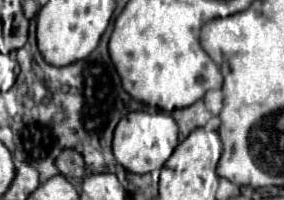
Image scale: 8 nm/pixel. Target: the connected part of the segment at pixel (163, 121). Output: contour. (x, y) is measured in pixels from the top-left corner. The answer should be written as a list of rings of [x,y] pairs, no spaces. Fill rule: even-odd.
[[[133,111],[127,113],[119,125],[115,127],[113,137],[113,155],[117,163],[121,163],[131,173],[151,173],[155,169],[161,169],[165,161],[171,157],[173,149],[177,147],[177,123],[173,123],[171,113],[157,111]]]

